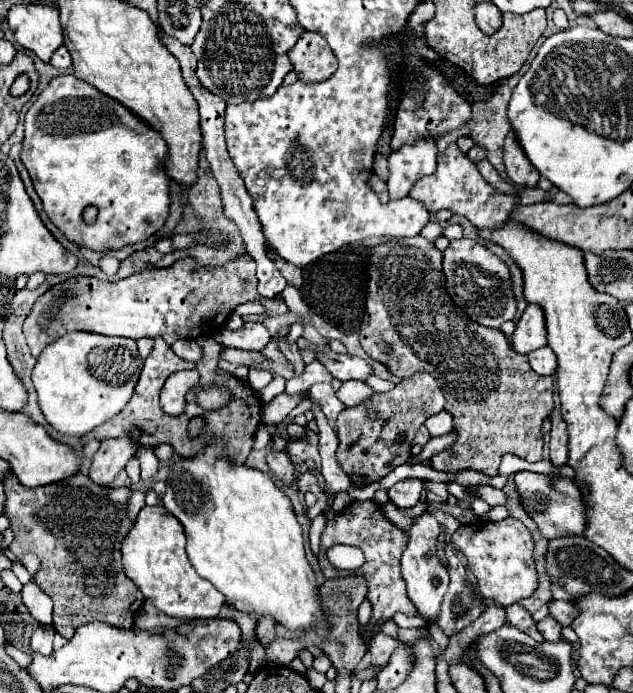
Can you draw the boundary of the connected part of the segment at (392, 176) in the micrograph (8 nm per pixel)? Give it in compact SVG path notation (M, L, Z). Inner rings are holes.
M421 140L421 144L405 144L405 148L389 156L389 198L399 200L409 196L413 184L435 172L437 146L435 142Z

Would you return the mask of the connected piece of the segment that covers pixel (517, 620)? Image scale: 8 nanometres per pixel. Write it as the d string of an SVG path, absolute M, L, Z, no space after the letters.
M511 604L511 606L507 606L505 610L507 610L507 620L509 620L511 626L515 626L517 630L529 634L533 640L543 642L543 636L539 634L535 620L531 618L531 614L529 614L523 606L519 606L519 604Z

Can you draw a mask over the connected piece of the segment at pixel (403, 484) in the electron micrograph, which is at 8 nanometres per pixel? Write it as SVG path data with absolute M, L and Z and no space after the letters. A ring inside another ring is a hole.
M405 478L389 488L389 498L397 506L415 506L421 494L421 480L419 478Z

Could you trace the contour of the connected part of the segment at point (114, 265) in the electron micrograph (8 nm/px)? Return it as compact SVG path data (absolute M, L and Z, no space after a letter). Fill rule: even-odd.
M105 254L105 256L101 258L99 266L101 266L101 270L103 270L107 276L113 276L113 274L117 272L117 268L119 268L119 260L113 258L113 256L109 256L109 254Z

